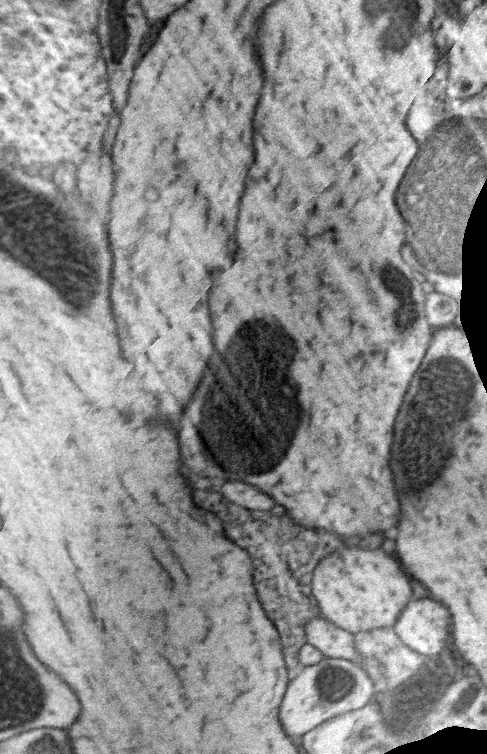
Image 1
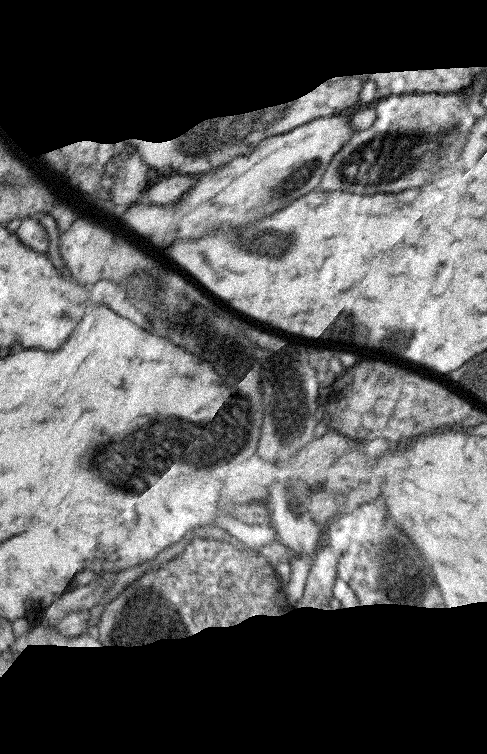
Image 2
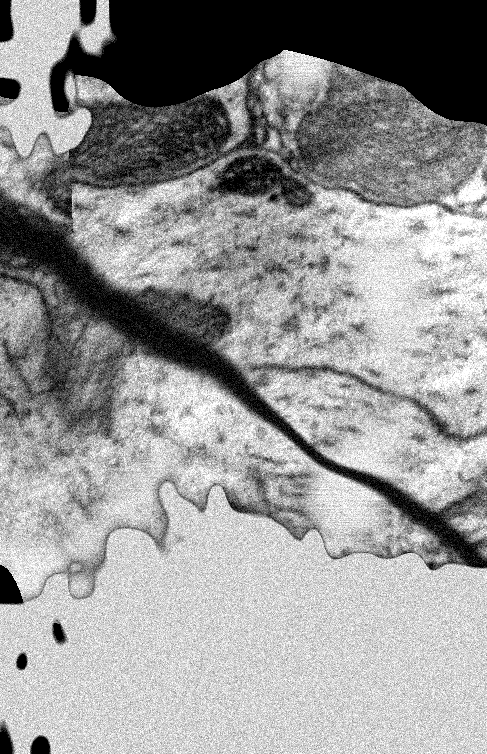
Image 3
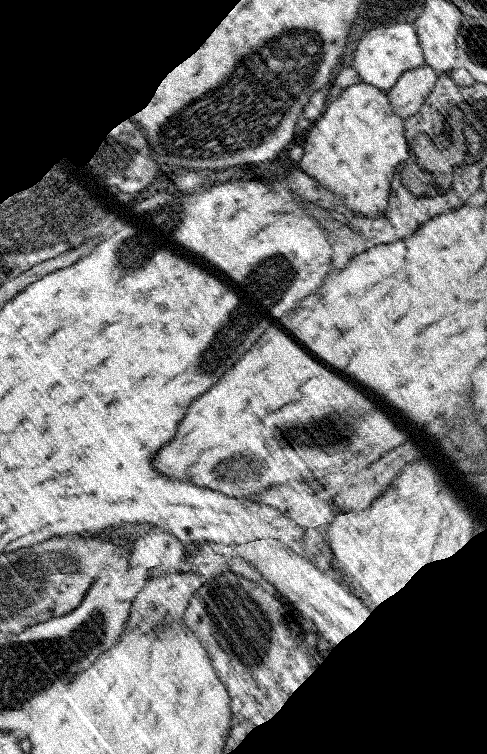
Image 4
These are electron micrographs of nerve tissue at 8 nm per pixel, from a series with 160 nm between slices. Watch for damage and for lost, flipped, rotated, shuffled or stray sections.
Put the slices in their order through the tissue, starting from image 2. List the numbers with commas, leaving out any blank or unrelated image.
2, 4, 3, 1

